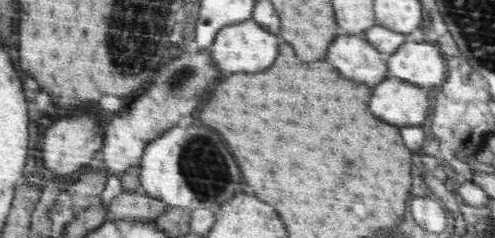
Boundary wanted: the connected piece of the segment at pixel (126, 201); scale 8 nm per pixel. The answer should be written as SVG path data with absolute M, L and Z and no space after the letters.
M145 191L136 193L120 193L107 208L106 221L137 220L153 222L162 216L168 208L166 203L150 198Z

